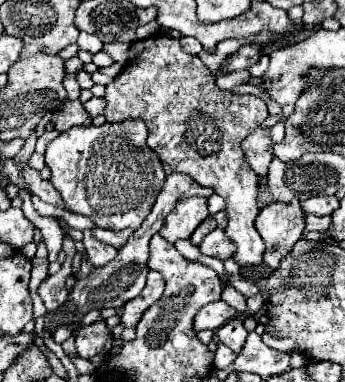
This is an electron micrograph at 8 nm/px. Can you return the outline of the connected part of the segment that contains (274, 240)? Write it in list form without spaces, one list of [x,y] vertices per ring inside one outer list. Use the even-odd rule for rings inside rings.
[[[300,201],[292,203],[270,203],[266,205],[258,219],[256,229],[266,243],[264,265],[270,269],[278,269],[280,261],[290,253],[296,241],[304,231],[304,209]]]

